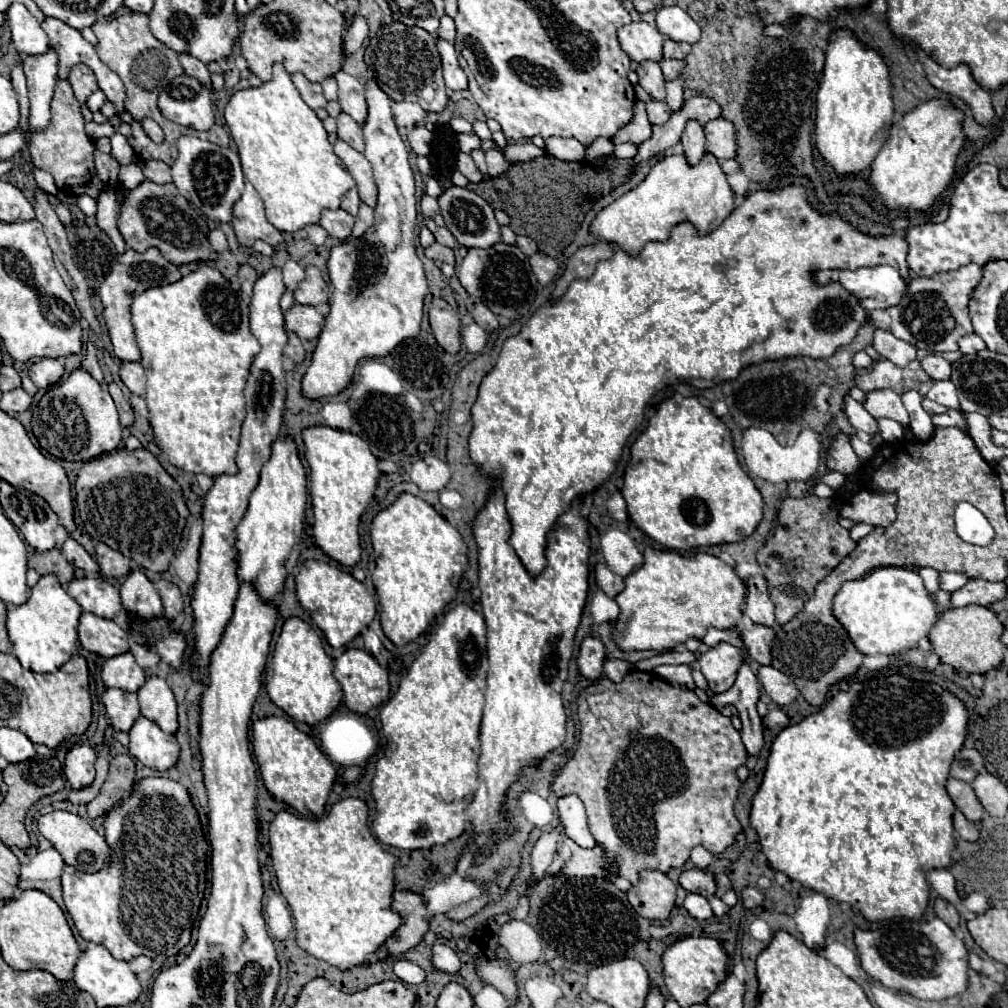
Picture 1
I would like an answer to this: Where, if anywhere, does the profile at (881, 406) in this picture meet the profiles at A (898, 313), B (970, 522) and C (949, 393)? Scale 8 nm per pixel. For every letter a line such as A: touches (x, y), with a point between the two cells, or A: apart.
A: apart
B: apart
C: apart

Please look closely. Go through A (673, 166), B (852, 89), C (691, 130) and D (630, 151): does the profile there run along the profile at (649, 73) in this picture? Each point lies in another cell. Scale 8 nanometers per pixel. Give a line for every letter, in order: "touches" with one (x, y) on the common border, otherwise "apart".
A: apart
B: apart
C: apart
D: apart

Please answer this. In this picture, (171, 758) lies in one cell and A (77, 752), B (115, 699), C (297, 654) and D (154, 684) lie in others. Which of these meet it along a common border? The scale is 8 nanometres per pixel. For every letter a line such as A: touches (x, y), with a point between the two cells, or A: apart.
A: apart
B: touches (134, 723)
C: apart
D: touches (157, 725)

